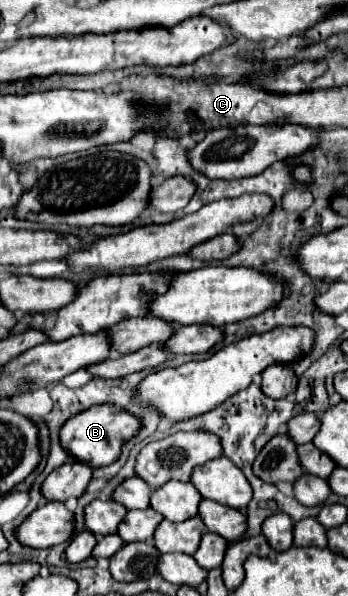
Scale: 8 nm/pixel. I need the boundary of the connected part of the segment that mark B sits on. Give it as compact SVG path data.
M100 404L88 408L88 412L80 412L80 416L70 418L60 430L60 442L80 462L92 468L100 468L116 462L122 452L122 446L128 440L132 440L140 430L142 430L142 420L138 416L114 404Z

